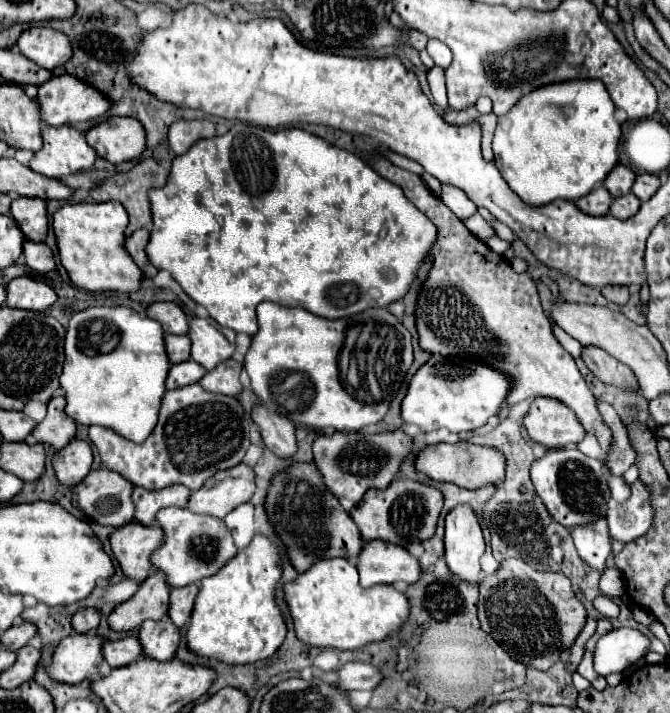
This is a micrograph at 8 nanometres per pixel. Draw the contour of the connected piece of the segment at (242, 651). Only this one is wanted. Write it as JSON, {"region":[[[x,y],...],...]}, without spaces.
{"region":[[[258,533],[248,547],[238,551],[216,575],[200,581],[194,615],[188,625],[188,647],[208,659],[244,665],[268,659],[286,637],[286,621],[276,603],[276,585],[282,577],[280,549]]]}

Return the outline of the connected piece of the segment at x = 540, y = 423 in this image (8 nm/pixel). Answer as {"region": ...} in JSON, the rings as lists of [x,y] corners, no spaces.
{"region":[[[538,397],[530,403],[530,411],[524,417],[524,427],[532,441],[548,449],[576,445],[586,435],[574,411],[562,407],[562,403],[558,403],[556,399],[546,397]]]}

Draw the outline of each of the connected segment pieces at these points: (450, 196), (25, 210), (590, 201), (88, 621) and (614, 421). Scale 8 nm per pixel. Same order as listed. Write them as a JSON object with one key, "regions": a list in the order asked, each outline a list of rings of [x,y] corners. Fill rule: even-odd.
{"regions":[[[[444,185],[442,187],[442,201],[458,219],[468,219],[468,217],[472,217],[478,211],[478,207],[458,187]]],[[[20,197],[12,203],[10,215],[18,221],[20,229],[30,241],[46,241],[46,235],[48,235],[46,199]]],[[[598,185],[594,191],[590,191],[590,195],[576,201],[578,209],[586,211],[588,215],[606,215],[610,209],[610,203],[612,203],[612,195],[604,185]]],[[[86,607],[86,609],[78,609],[72,617],[72,627],[76,633],[88,633],[88,631],[96,631],[100,623],[100,611],[96,607]]],[[[600,403],[598,409],[600,409],[602,417],[606,419],[606,423],[610,425],[610,429],[614,431],[614,451],[610,453],[610,471],[614,471],[614,475],[622,475],[624,471],[628,471],[634,465],[636,453],[634,453],[634,449],[630,445],[626,427],[620,421],[614,407],[608,405],[608,403]]]]}

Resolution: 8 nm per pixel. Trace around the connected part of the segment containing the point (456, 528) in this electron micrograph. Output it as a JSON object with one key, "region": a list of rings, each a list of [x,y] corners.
{"region":[[[456,505],[446,515],[446,563],[454,575],[468,583],[480,579],[480,557],[484,553],[484,533],[476,511],[470,505]]]}

